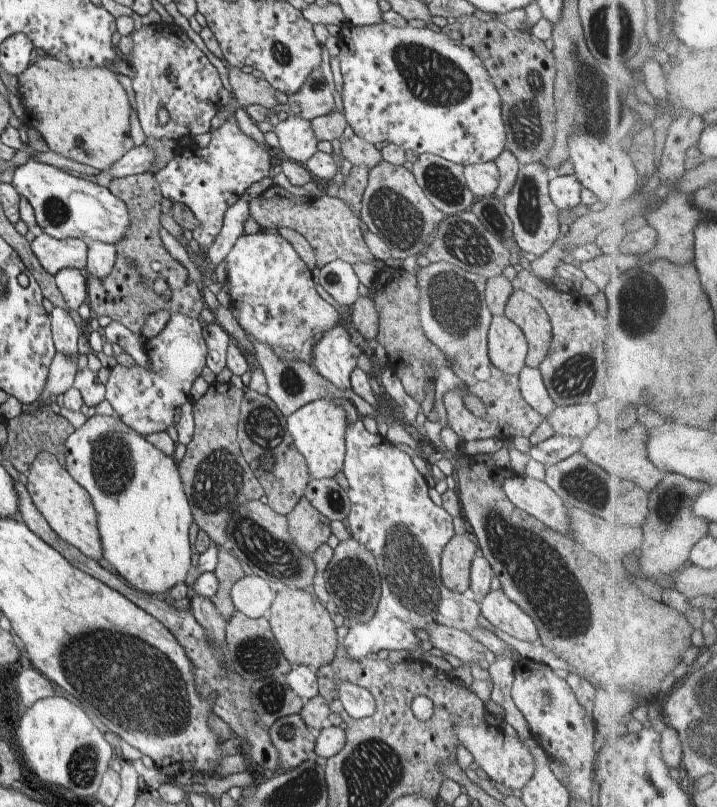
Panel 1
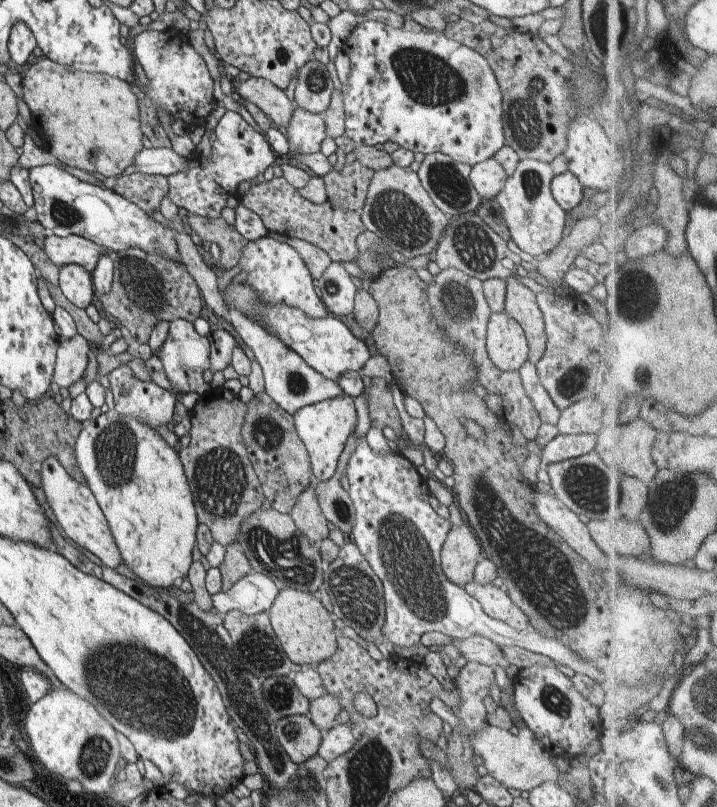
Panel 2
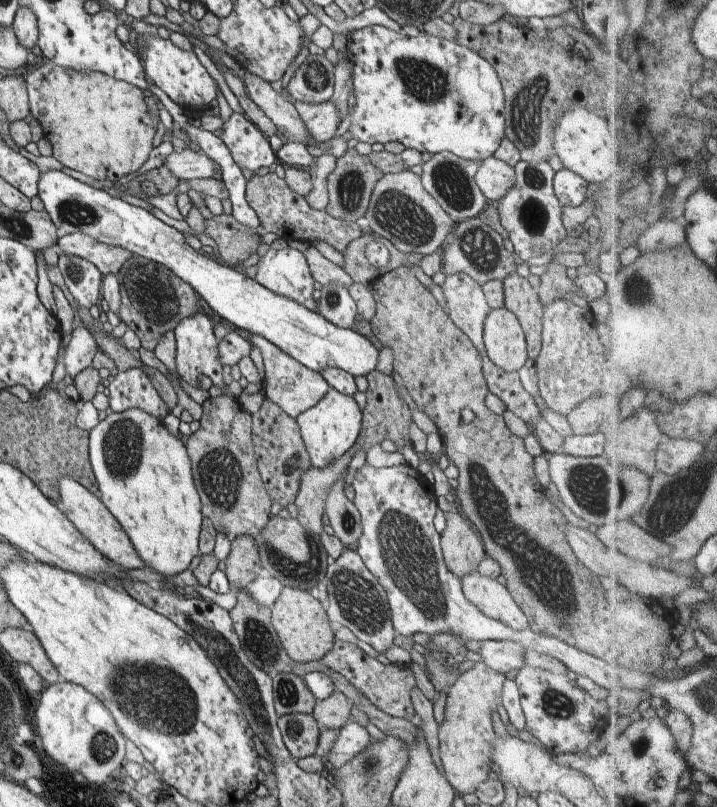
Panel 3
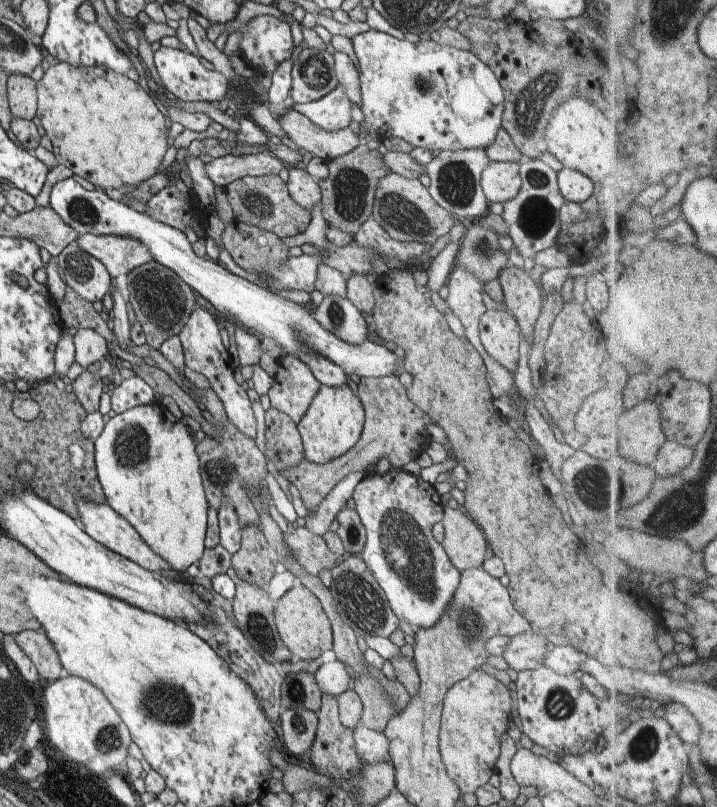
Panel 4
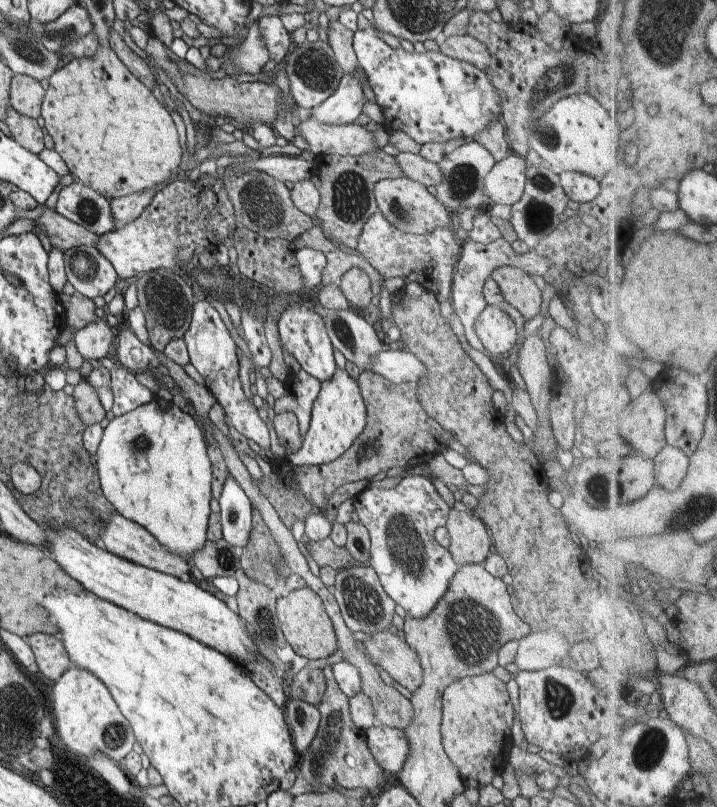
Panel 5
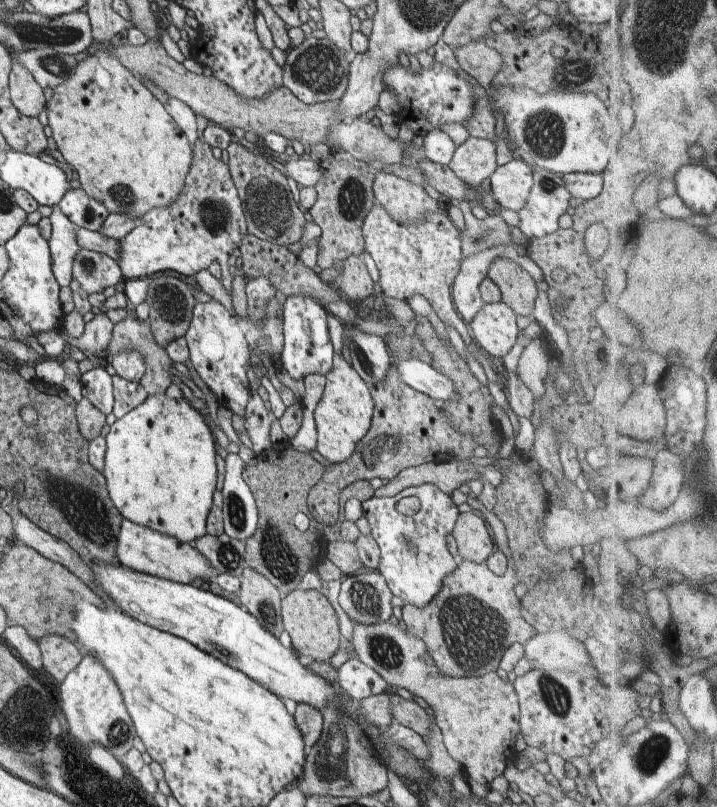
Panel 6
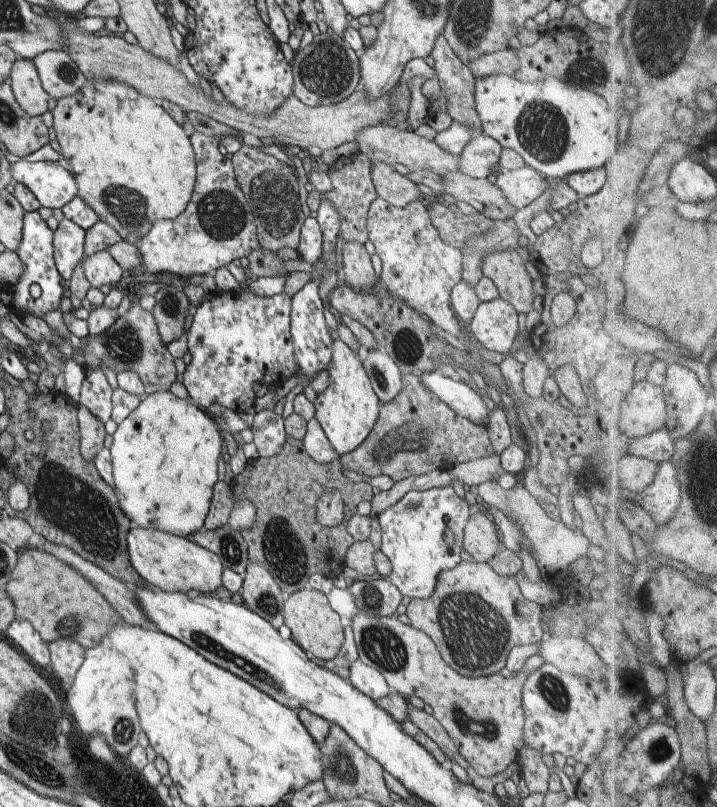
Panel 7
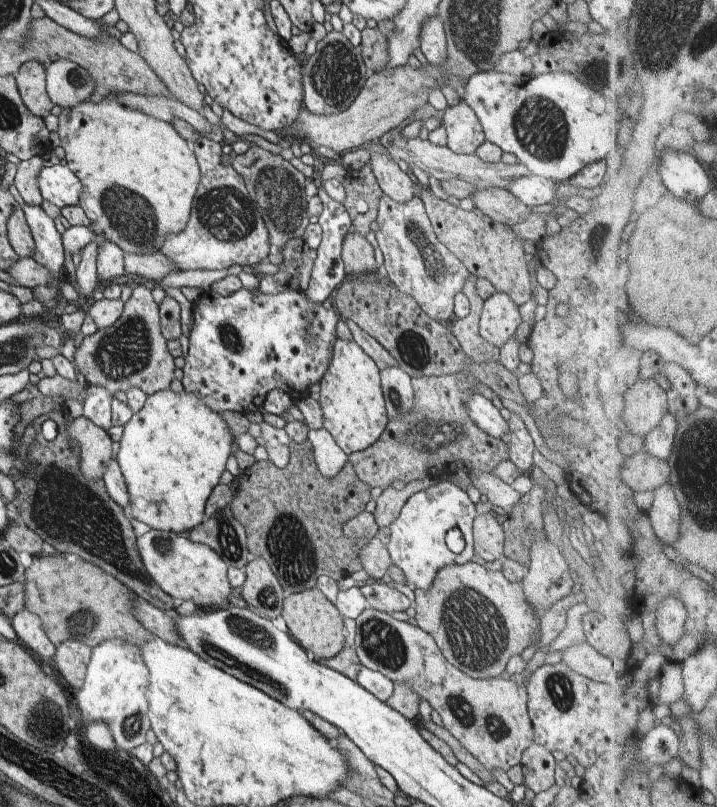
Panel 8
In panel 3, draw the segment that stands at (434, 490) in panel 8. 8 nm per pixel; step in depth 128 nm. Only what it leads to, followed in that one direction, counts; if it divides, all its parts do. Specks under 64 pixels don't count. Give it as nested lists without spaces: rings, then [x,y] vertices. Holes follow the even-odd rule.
[[[364,463],[354,476],[354,504],[360,511],[362,538],[358,540],[356,552],[364,561],[366,568],[379,580],[388,594],[390,616],[396,635],[412,636],[418,632],[454,636],[461,641],[508,640],[512,630],[499,620],[492,620],[482,614],[462,592],[461,579],[454,576],[443,558],[441,535],[434,529],[434,516],[438,505],[434,486],[429,476],[424,476],[407,463],[392,467],[374,468]]]

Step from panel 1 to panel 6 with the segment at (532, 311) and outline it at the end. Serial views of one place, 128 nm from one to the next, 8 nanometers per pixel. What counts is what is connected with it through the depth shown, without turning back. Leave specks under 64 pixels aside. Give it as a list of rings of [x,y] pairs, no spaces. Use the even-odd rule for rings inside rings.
[[[496,258],[488,268],[488,277],[501,290],[502,301],[517,315],[532,316],[538,291],[535,280],[510,258]]]

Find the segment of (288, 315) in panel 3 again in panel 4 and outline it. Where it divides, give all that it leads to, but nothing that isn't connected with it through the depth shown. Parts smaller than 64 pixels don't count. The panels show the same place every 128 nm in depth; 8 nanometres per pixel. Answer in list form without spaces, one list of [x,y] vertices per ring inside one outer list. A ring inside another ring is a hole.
[[[75,176],[54,184],[49,206],[80,235],[90,233],[94,236],[126,236],[140,240],[150,250],[154,261],[178,274],[190,288],[194,288],[220,314],[225,315],[227,320],[232,320],[237,326],[246,328],[260,338],[272,338],[288,355],[298,357],[302,348],[314,350],[338,364],[348,376],[358,374],[360,378],[396,377],[396,372],[403,372],[403,366],[400,366],[395,352],[386,349],[386,346],[368,339],[362,344],[348,344],[340,340],[338,336],[328,332],[325,325],[320,326],[310,306],[276,296],[274,292],[237,276],[207,256],[198,257],[184,232],[158,222],[121,201],[110,199],[104,190],[91,188]]]

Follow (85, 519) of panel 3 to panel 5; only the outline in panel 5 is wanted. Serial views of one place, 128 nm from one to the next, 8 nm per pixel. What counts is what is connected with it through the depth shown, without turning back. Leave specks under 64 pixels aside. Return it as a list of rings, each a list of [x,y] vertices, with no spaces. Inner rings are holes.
[[[118,512],[114,513],[114,516],[110,518],[110,522],[108,522],[108,526],[100,534],[99,543],[100,546],[109,550],[112,554],[121,556],[134,564],[139,564],[176,578],[185,578],[190,574],[192,561],[186,559],[184,556],[178,556],[178,554],[174,554],[170,550],[166,550],[146,528],[142,528],[140,524],[124,518]]]

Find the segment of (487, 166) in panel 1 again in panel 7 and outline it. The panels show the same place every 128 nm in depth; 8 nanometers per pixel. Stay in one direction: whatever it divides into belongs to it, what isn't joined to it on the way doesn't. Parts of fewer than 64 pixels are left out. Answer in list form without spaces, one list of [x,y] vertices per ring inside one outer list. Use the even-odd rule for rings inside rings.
[[[526,165],[518,170],[502,170],[491,182],[504,192],[504,196],[517,210],[528,206],[544,194],[540,185],[542,176]]]

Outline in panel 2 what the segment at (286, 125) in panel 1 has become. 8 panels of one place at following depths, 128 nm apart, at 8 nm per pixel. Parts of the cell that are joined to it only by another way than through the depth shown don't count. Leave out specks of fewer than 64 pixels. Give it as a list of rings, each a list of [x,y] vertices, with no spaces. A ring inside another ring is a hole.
[[[298,106],[292,113],[292,120],[286,129],[289,154],[312,154],[320,151],[320,144],[326,138],[324,114],[314,114]]]

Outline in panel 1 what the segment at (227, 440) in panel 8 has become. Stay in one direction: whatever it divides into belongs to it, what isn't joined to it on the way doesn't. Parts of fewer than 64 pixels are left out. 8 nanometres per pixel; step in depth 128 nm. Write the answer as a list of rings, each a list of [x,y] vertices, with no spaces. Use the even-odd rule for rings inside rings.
[[[97,414],[88,417],[85,424],[66,439],[64,456],[68,474],[88,491],[94,504],[104,560],[140,592],[163,597],[166,590],[184,583],[193,555],[188,540],[193,518],[179,464],[174,461],[174,457],[164,454],[120,418],[117,420],[113,415]]]

